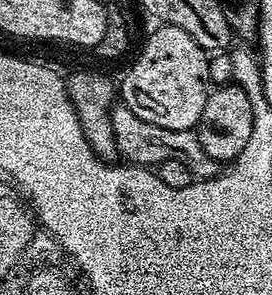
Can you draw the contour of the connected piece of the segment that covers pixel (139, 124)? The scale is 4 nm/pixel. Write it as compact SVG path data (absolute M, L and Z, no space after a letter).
M124 103L114 104L109 118L113 138L117 144L117 153L125 156L122 158L128 164L155 167L167 159L179 159L179 163L183 163L193 172L194 178L204 179L218 176L218 162L213 161L211 155L207 155L207 151L203 151L193 129L171 131L167 127L155 127L155 123L147 123L143 119L139 119L139 115L135 115L135 111L131 111L131 107L127 107Z

